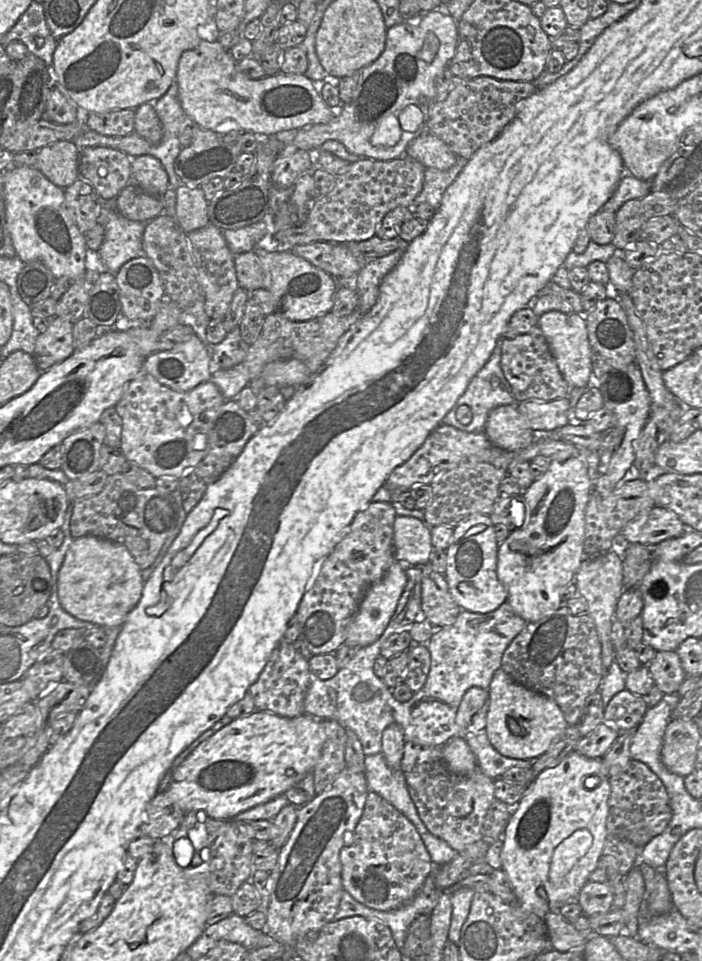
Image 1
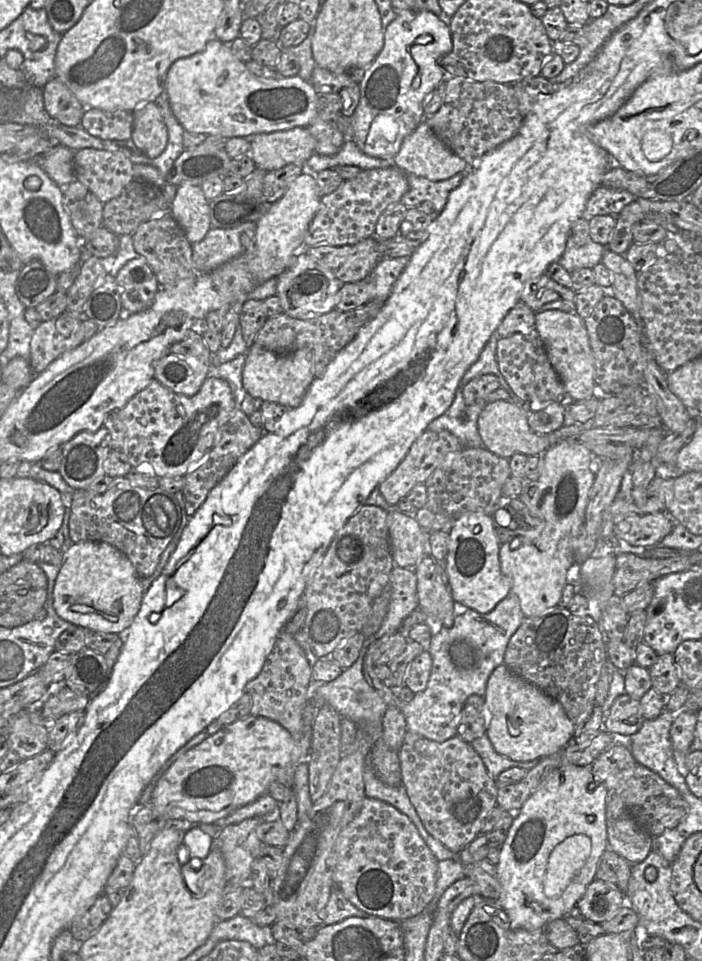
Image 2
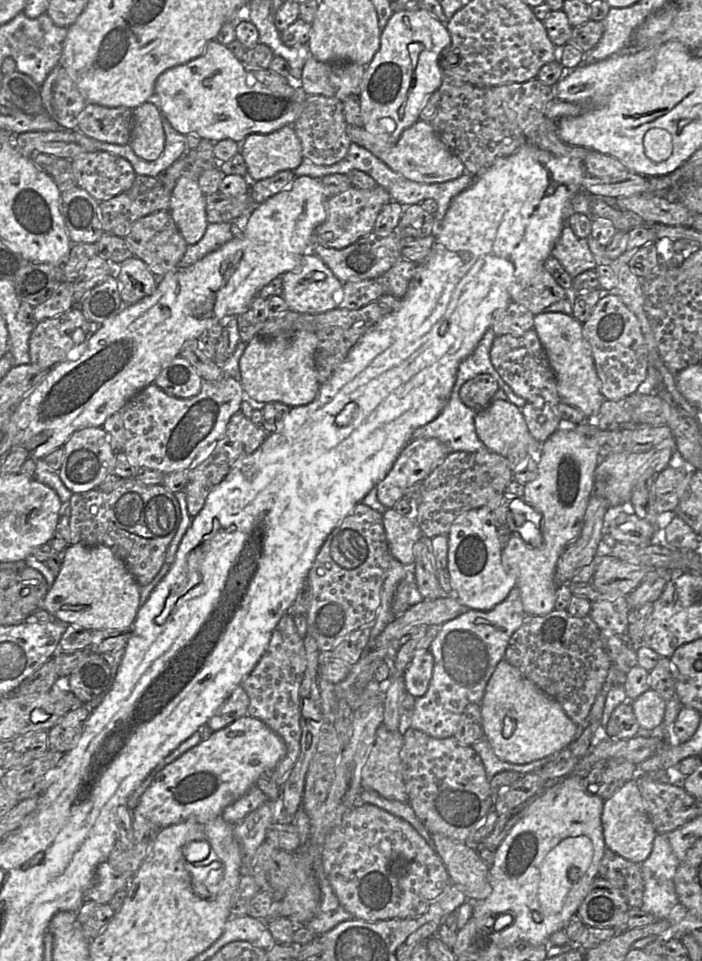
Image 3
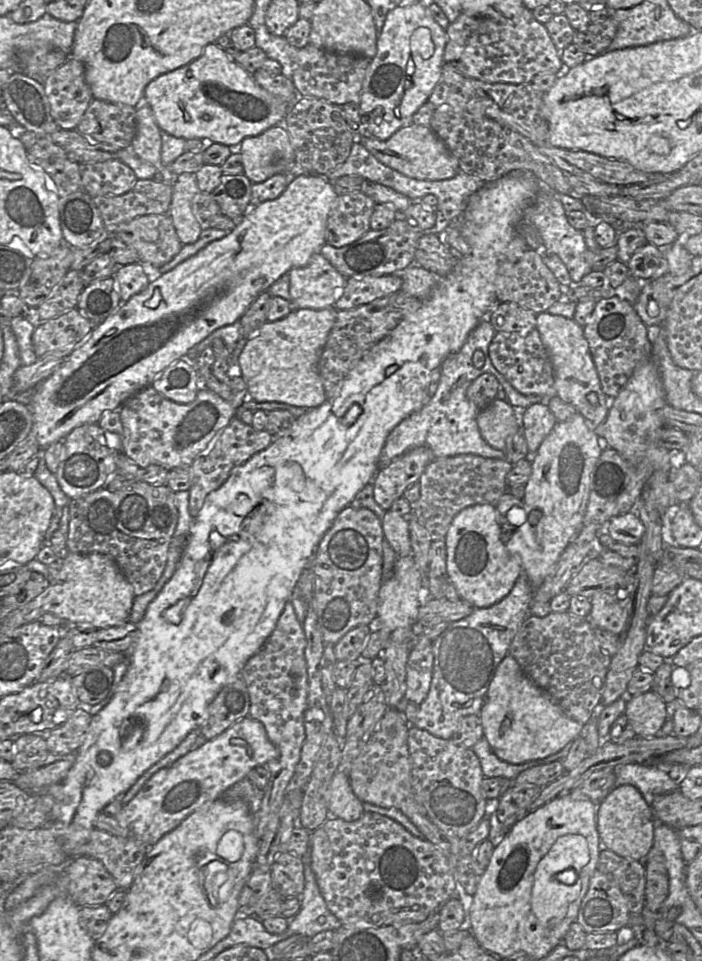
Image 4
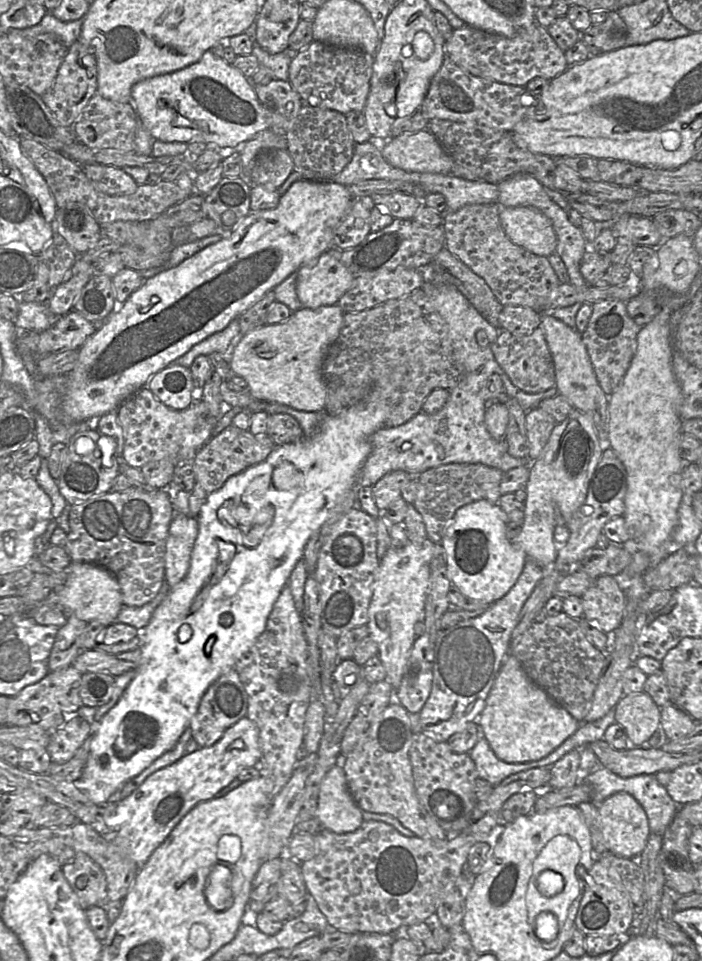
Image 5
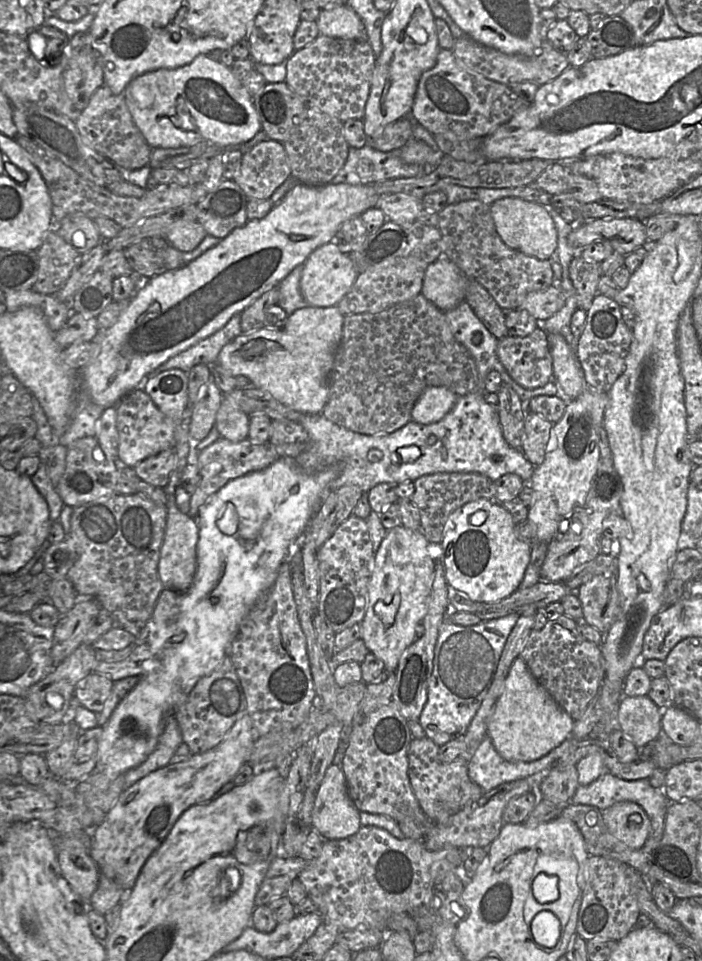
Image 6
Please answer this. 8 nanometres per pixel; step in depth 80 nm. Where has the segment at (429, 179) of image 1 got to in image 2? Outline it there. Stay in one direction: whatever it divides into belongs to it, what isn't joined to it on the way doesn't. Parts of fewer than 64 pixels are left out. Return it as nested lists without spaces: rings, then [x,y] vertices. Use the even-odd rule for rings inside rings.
[[[458,173],[442,181],[431,181],[413,174],[407,175],[408,191],[402,196],[400,202],[407,207],[417,207],[424,201],[432,202],[435,212],[431,215],[432,221],[443,211],[449,193],[457,188],[465,177],[465,173]]]

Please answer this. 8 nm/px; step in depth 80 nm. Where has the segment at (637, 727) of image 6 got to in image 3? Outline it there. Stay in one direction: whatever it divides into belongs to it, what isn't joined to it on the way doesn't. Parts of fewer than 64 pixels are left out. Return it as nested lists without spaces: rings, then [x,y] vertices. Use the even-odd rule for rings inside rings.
[[[653,689],[630,702],[642,731],[651,731],[663,723],[667,701]]]

